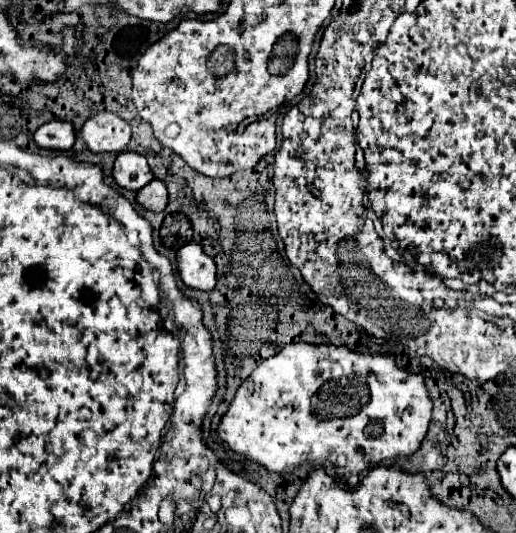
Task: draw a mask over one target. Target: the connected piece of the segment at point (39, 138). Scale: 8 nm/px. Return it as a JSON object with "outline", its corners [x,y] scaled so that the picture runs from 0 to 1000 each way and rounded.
{"outline":[[[97,227],[97,231],[85,231],[66,250],[66,265],[81,280],[132,283],[143,272],[143,238],[132,227]]]}

